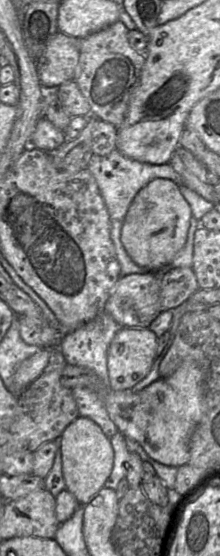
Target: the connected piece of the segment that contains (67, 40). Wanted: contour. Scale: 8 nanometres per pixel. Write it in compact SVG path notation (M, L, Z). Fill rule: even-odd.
M58 31L48 42L42 57L36 62L39 82L45 90L56 90L66 81L73 80L79 60L81 39Z

